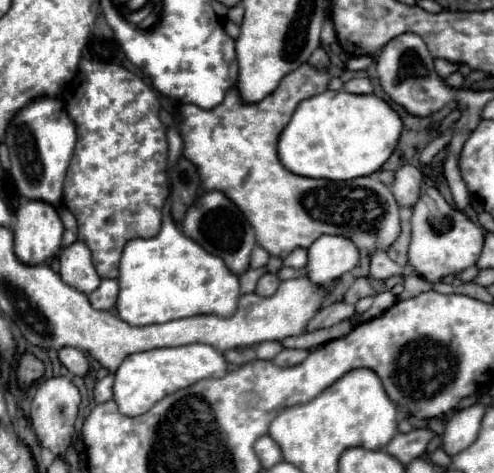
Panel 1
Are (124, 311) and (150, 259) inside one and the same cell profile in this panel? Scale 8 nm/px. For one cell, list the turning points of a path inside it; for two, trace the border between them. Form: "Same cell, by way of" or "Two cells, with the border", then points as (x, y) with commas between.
Same cell, by way of (127, 314)

